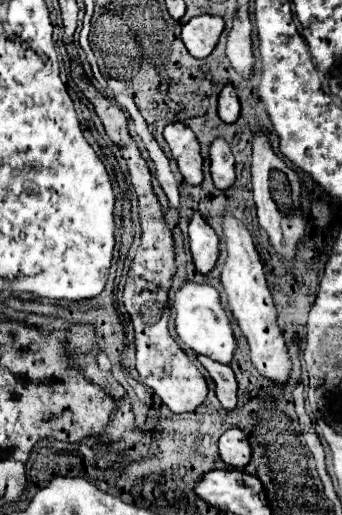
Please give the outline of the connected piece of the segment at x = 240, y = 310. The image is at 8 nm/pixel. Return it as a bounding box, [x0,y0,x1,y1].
[222,214,292,386]

